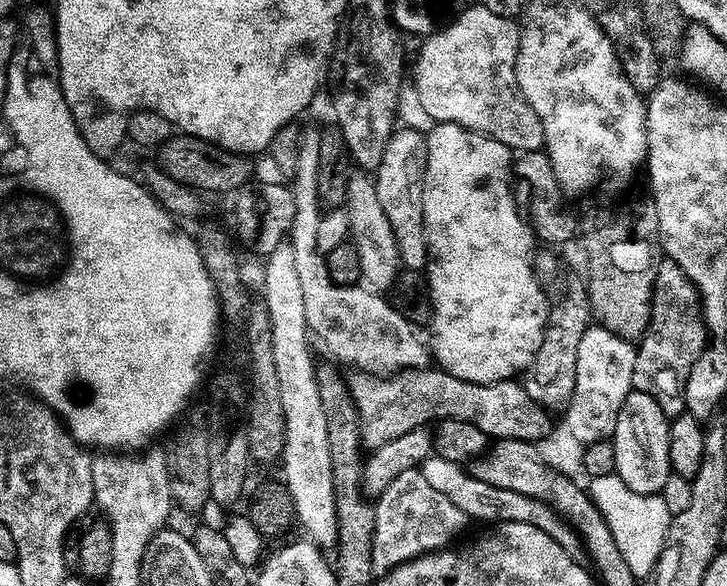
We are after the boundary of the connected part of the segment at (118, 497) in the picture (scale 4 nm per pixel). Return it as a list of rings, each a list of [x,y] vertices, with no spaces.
[[[148,446],[139,454],[117,454],[108,450],[103,454],[92,456],[92,498],[95,507],[100,507],[103,519],[109,530],[150,530],[152,528],[159,532],[161,528],[169,523],[168,515],[174,512],[172,502],[172,491],[170,482],[172,477],[168,471],[168,458],[165,449],[152,448]]]

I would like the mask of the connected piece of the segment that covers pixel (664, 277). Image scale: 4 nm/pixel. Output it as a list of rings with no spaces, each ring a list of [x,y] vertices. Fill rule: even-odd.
[[[664,258],[661,261],[661,264],[659,261],[654,268],[654,303],[650,321],[652,333],[643,337],[638,348],[639,355],[636,358],[637,370],[634,377],[634,388],[637,392],[666,387],[668,379],[672,376],[672,372],[668,368],[687,369],[690,361],[697,355],[697,345],[692,345],[688,340],[702,339],[701,341],[703,341],[705,339],[703,330],[695,324],[696,316],[692,313],[691,302],[684,300],[684,288],[689,287],[686,274],[672,260]],[[651,363],[660,369],[657,372],[647,372],[652,366]]]

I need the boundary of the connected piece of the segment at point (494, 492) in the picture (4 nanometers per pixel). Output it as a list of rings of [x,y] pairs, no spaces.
[[[435,454],[427,456],[423,464],[419,465],[419,469],[422,478],[426,478],[426,482],[430,482],[430,486],[434,486],[434,490],[439,490],[445,498],[450,498],[450,502],[454,502],[454,506],[458,506],[458,510],[462,510],[462,514],[466,514],[473,521],[526,522],[546,534],[550,534],[550,538],[554,538],[554,542],[558,542],[558,546],[562,546],[562,550],[566,550],[566,554],[574,557],[581,555],[582,545],[576,529],[561,520],[559,514],[548,504],[543,504],[541,500],[535,500],[526,494],[514,494],[514,490],[502,490],[499,486],[490,486],[490,482],[482,482],[478,478],[474,478],[471,471],[466,470],[465,465],[455,464]]]

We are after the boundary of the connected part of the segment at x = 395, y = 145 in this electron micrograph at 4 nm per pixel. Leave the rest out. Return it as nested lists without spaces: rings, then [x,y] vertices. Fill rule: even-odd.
[[[397,127],[392,133],[382,155],[382,162],[374,171],[374,181],[378,199],[382,204],[383,213],[394,232],[401,265],[405,269],[423,269],[428,263],[428,247],[426,246],[426,234],[424,233],[424,219],[422,218],[422,190],[424,189],[424,172],[428,168],[428,141],[426,136],[418,130]]]

